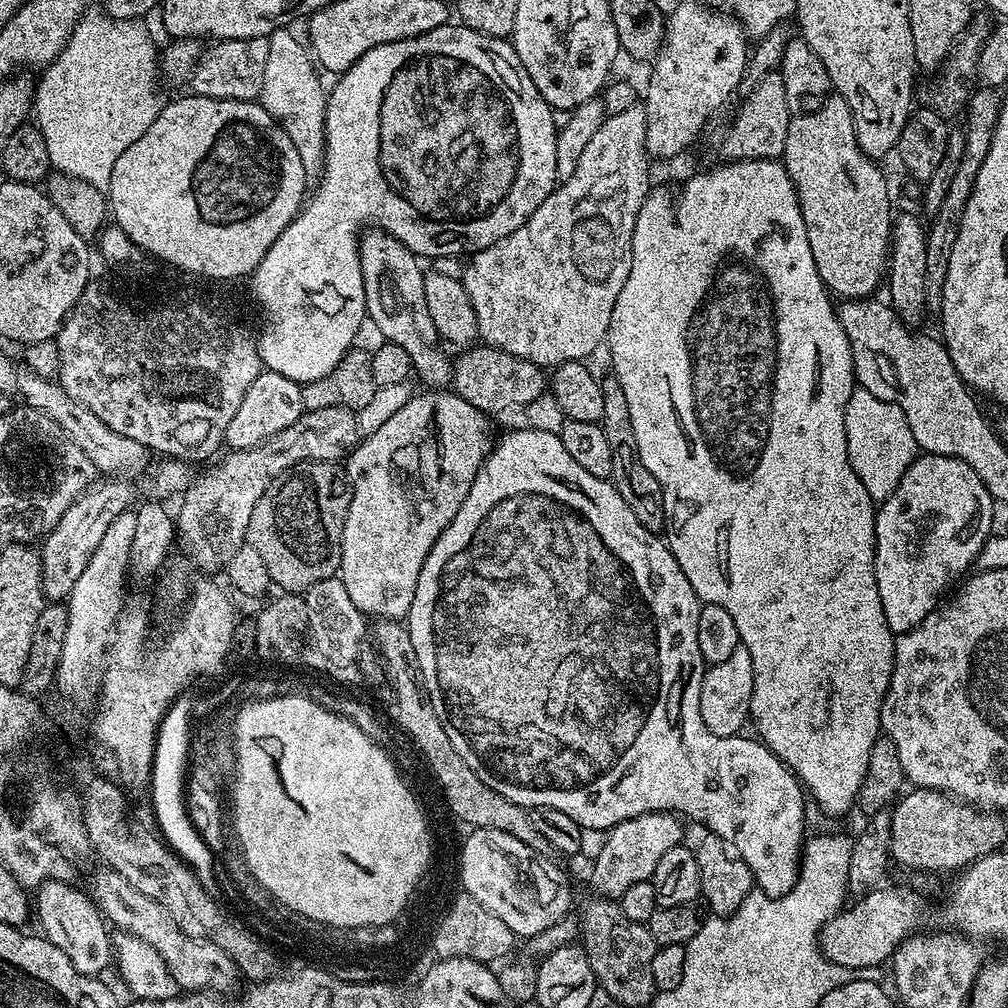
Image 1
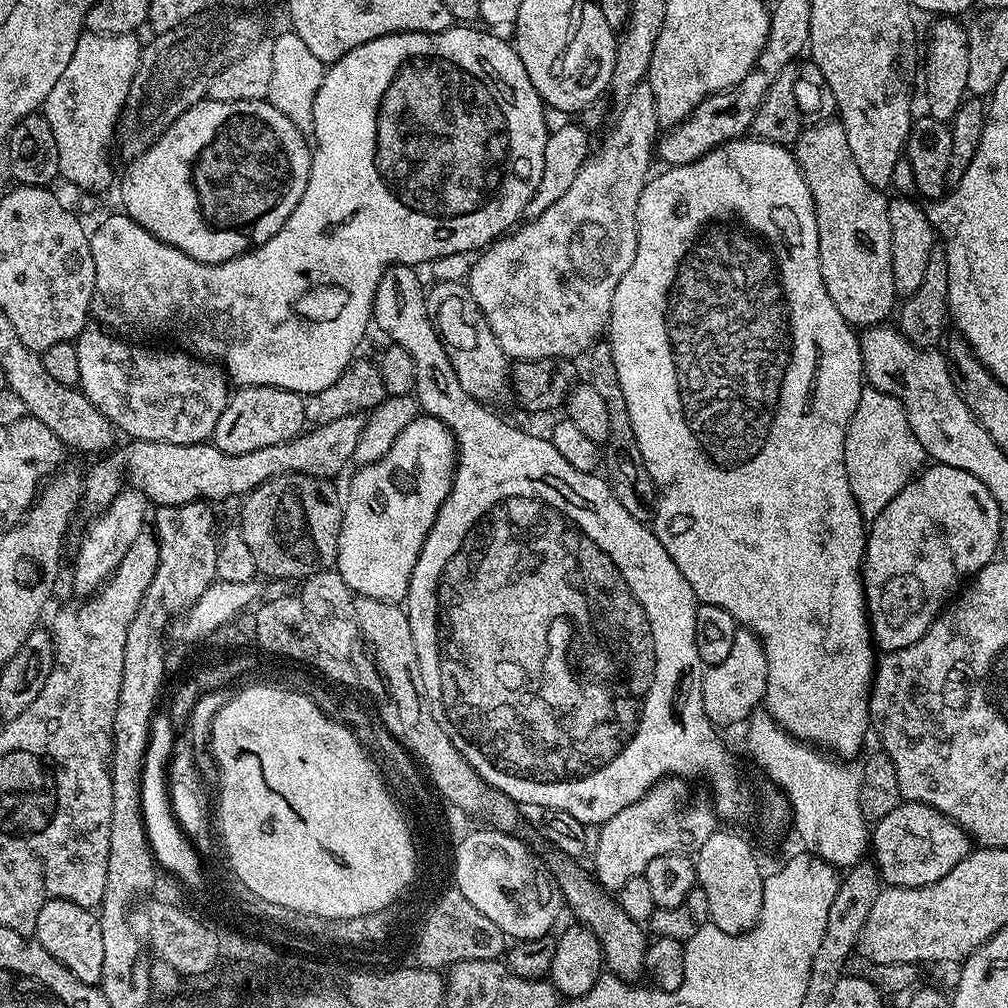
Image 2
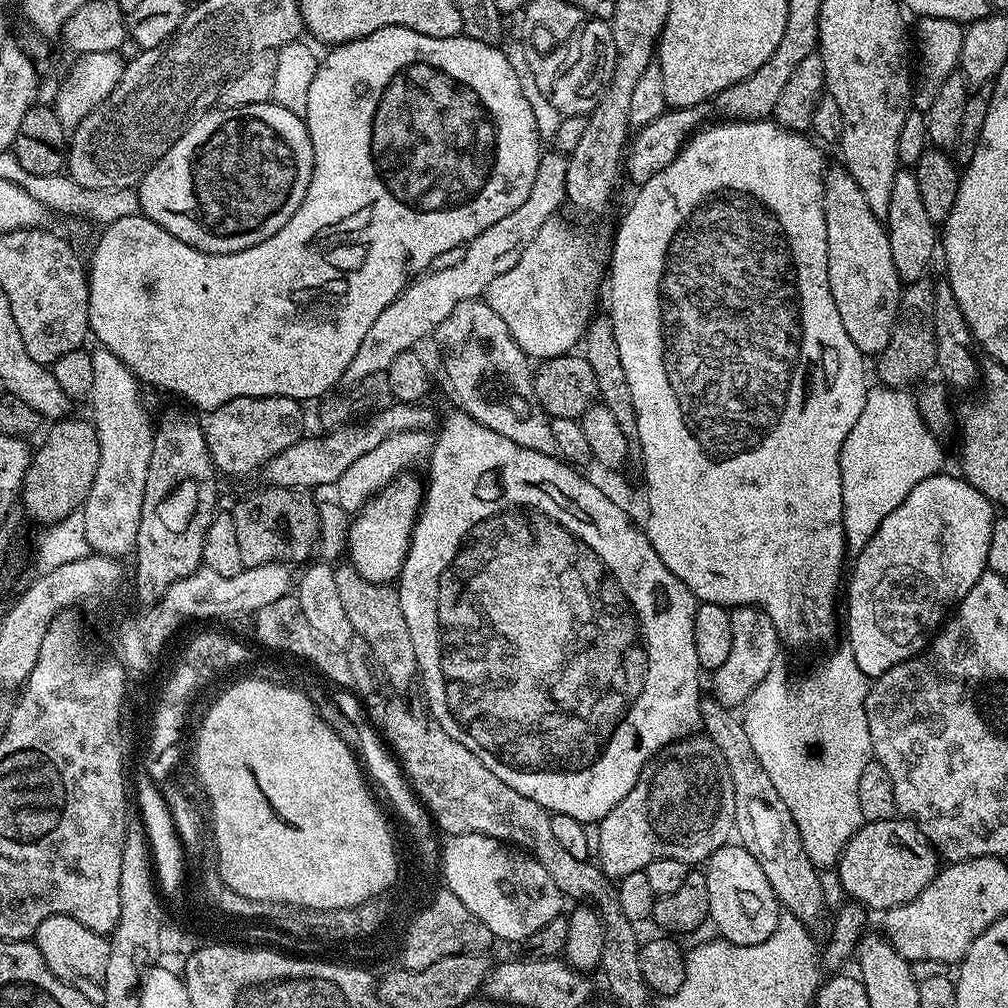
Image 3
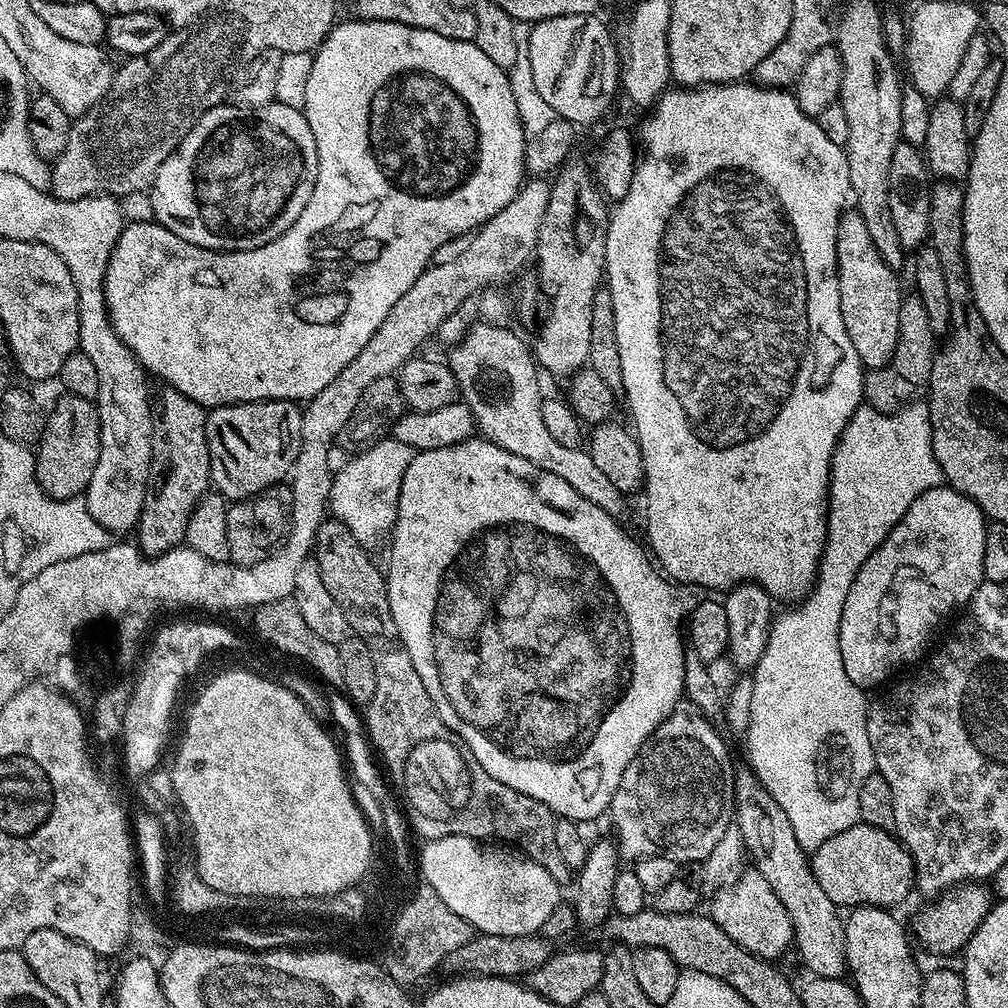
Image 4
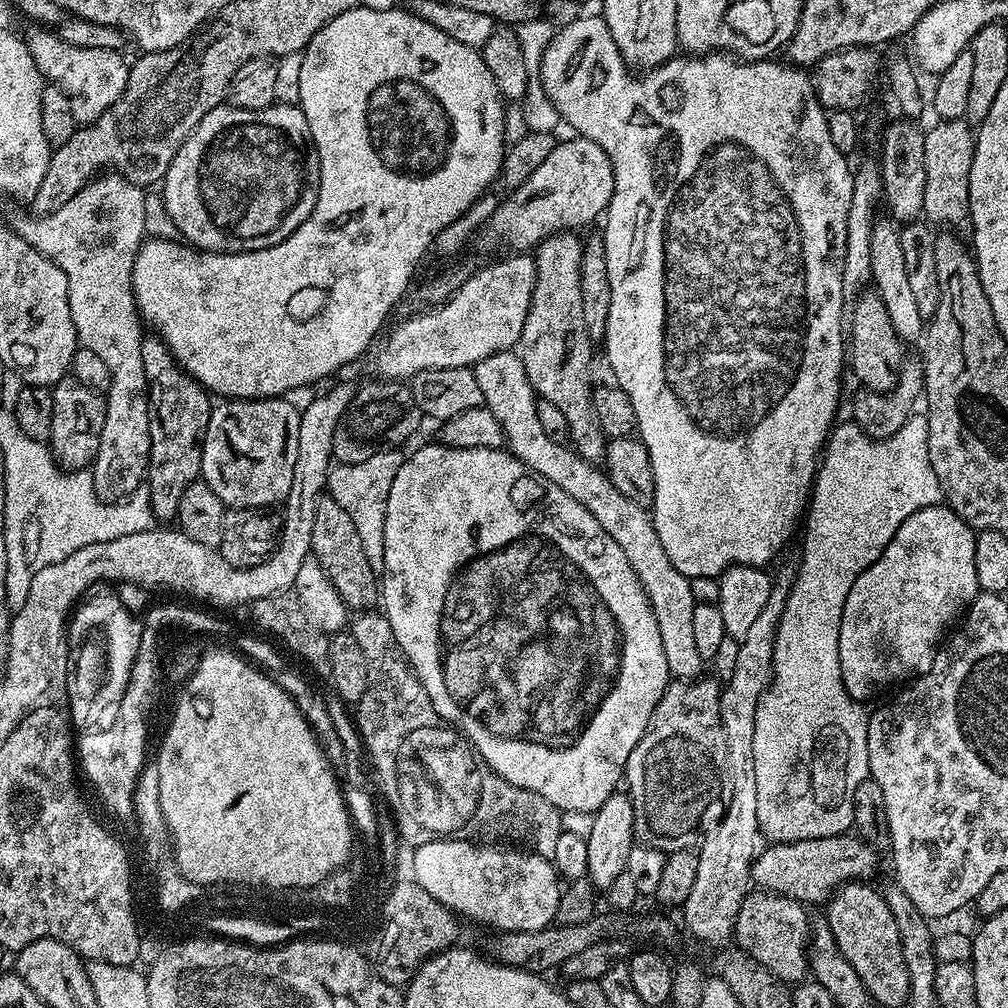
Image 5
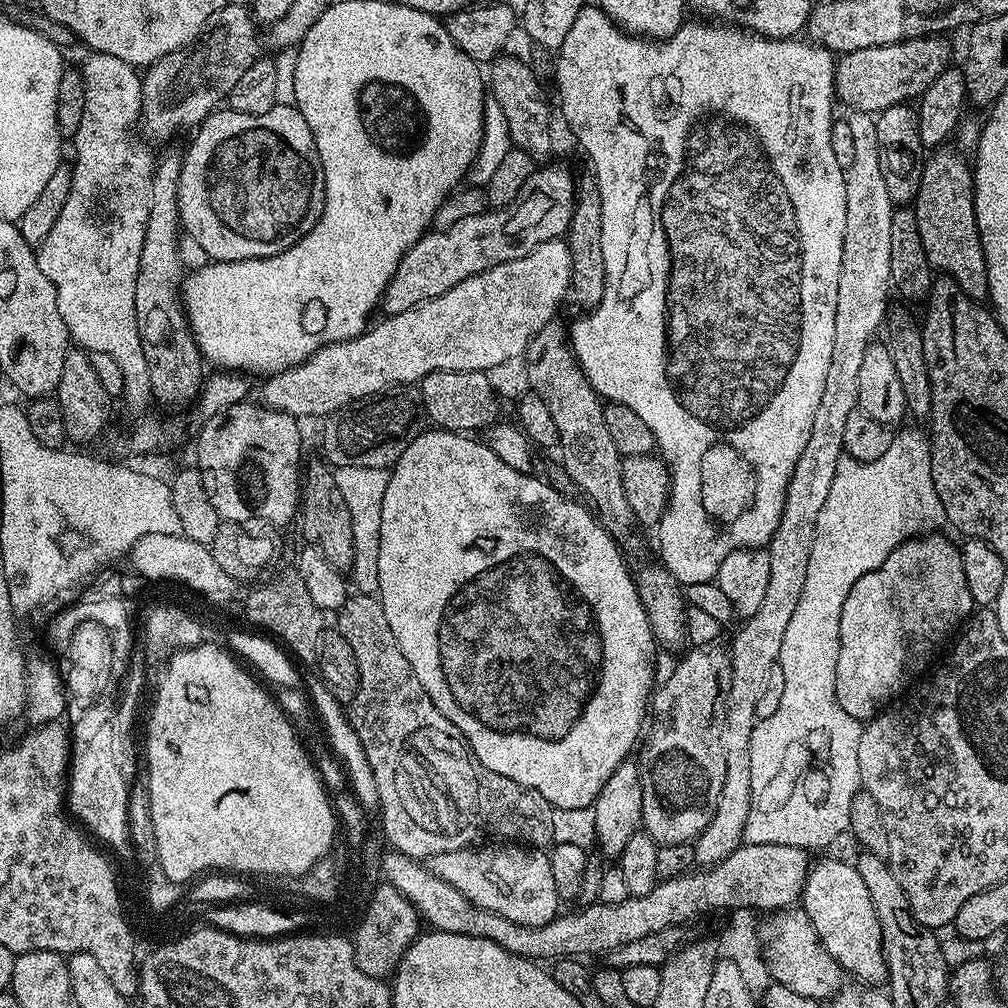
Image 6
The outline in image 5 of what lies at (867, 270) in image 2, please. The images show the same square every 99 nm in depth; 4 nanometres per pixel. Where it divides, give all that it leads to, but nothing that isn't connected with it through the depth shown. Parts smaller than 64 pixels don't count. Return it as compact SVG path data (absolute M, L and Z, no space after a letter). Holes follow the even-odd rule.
M875 291L857 295L854 303L846 324L846 360L850 372L864 383L861 385L867 391L889 392L900 377L900 368L906 359L905 345L890 322L890 314L886 314L886 306L882 306L882 298L876 296Z

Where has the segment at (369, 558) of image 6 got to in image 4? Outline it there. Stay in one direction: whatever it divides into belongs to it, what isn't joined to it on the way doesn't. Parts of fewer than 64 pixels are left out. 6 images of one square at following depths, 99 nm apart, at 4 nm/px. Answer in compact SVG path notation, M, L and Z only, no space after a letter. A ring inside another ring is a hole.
M384 438L376 443L378 443L377 446L370 447L358 455L354 462L344 465L341 469L338 468L333 473L330 498L328 499L331 515L350 527L354 538L357 538L359 544L369 550L375 549L374 546L383 536L385 539L385 536L395 527L402 480L414 455L414 450L408 444L398 442L395 438Z

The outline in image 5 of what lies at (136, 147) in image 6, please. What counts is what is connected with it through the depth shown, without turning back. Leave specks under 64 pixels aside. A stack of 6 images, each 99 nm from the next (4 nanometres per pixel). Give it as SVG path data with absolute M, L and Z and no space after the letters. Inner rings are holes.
M47 27L33 28L33 32L26 36L26 43L38 70L45 81L56 84L68 95L77 125L93 124L107 108L118 102L122 90L126 90L130 64L127 59L124 61L125 53L72 46ZM101 174L92 180L66 206L54 210L48 216L20 216L11 221L12 229L34 250L38 250L50 262L66 273L70 318L74 318L76 339L86 350L94 350L110 369L110 386L106 393L106 422L102 430L102 442L98 442L98 454L91 465L94 490L100 500L120 502L132 495L145 483L150 454L150 430L148 429L148 385L146 370L142 370L142 321L136 310L132 293L134 258L146 239L146 192L141 185L132 184L125 176Z

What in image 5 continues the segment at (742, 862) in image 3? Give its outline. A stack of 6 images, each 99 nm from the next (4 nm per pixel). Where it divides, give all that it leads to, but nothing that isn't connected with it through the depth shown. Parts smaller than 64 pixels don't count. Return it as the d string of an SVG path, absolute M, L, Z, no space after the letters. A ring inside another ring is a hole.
M763 890L753 891L744 897L742 906L738 910L736 919L736 930L734 933L735 943L741 952L747 952L754 957L770 974L774 974L785 982L800 982L805 979L809 971L808 945L810 943L810 916L807 916L805 905L790 896L777 896L774 892Z

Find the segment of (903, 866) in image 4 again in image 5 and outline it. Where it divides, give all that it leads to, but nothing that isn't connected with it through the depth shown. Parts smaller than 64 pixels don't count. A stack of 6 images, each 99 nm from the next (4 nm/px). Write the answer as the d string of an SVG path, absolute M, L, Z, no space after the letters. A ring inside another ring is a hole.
M855 834L841 836L810 838L808 841L772 842L769 848L759 853L752 861L750 880L757 889L774 892L777 896L790 896L805 906L823 905L837 888L853 882L868 882L876 872L877 849L871 848L867 842Z

